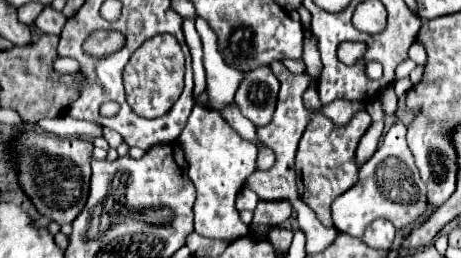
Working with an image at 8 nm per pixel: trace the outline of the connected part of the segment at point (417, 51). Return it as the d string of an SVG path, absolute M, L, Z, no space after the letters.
M412 43L410 51L408 51L408 57L416 63L416 65L424 65L426 63L426 49L418 43Z

